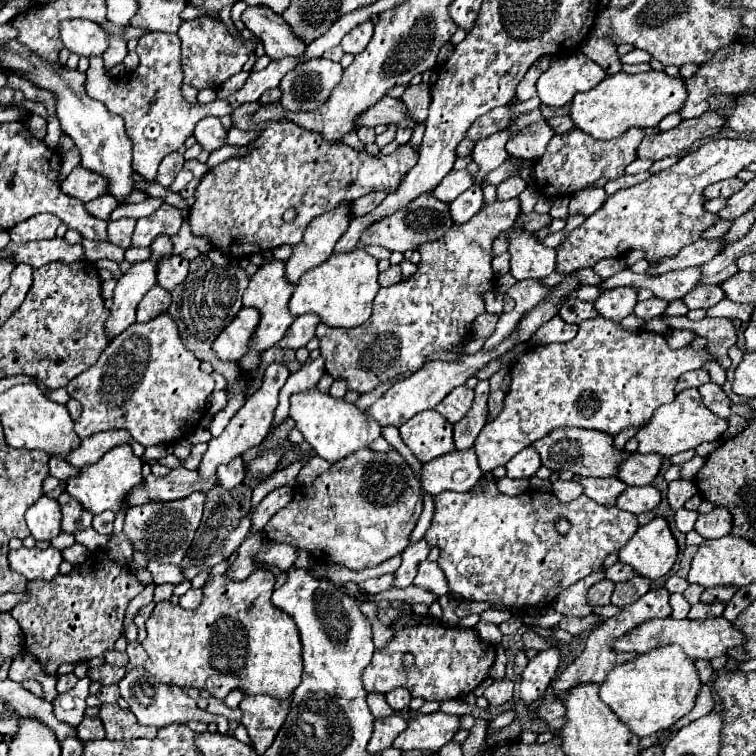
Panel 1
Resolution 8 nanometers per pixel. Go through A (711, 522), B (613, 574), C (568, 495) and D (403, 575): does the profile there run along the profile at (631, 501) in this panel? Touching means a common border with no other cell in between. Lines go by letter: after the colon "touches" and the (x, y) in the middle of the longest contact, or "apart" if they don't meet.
A: apart
B: apart
C: apart
D: touches (625, 510)

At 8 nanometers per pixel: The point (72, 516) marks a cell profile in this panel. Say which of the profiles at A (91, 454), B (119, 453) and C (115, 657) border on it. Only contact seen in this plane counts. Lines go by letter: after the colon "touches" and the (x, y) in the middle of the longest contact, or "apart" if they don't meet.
A: apart
B: touches (75, 499)
C: apart

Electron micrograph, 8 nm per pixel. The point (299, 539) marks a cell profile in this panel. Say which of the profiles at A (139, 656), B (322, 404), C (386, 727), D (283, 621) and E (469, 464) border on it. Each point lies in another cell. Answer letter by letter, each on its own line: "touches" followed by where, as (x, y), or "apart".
A: apart
B: touches (350, 455)
C: apart
D: apart
E: touches (421, 486)

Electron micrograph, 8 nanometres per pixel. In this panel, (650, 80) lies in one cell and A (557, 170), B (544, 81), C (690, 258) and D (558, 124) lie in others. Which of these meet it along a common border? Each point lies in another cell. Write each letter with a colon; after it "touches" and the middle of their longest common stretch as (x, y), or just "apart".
A: touches (606, 139)
B: touches (588, 89)
C: apart
D: touches (572, 120)

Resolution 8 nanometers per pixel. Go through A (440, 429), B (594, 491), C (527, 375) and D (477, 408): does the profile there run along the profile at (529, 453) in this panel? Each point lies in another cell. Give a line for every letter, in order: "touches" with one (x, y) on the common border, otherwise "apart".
A: apart
B: apart
C: touches (517, 453)
D: apart

